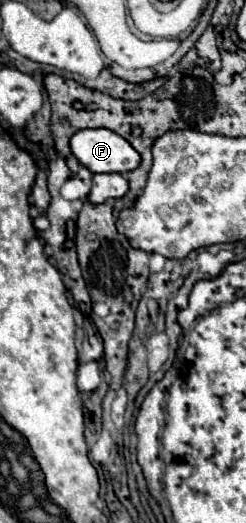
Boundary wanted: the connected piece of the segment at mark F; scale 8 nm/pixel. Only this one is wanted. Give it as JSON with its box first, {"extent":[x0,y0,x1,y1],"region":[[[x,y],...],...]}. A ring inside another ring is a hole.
{"extent":[71,129,141,173],"region":[[[81,129],[71,137],[71,151],[91,173],[127,173],[141,161],[139,153],[109,129]]]}

